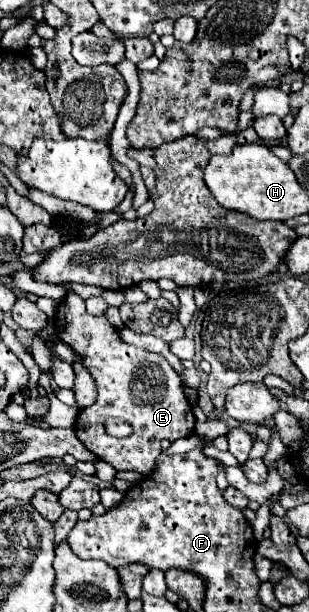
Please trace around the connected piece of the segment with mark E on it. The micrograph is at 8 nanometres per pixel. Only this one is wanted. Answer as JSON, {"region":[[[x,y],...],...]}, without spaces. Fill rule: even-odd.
{"region":[[[68,292],[56,310],[56,334],[62,342],[84,356],[84,364],[94,376],[98,388],[94,406],[80,410],[76,418],[74,430],[80,442],[116,470],[134,470],[144,476],[152,474],[162,452],[160,442],[164,438],[170,442],[186,438],[194,432],[196,424],[176,370],[164,356],[126,344],[106,318],[88,314],[84,300],[76,292]],[[106,418],[126,420],[132,426],[132,434],[126,438],[110,436],[104,424]]]}

